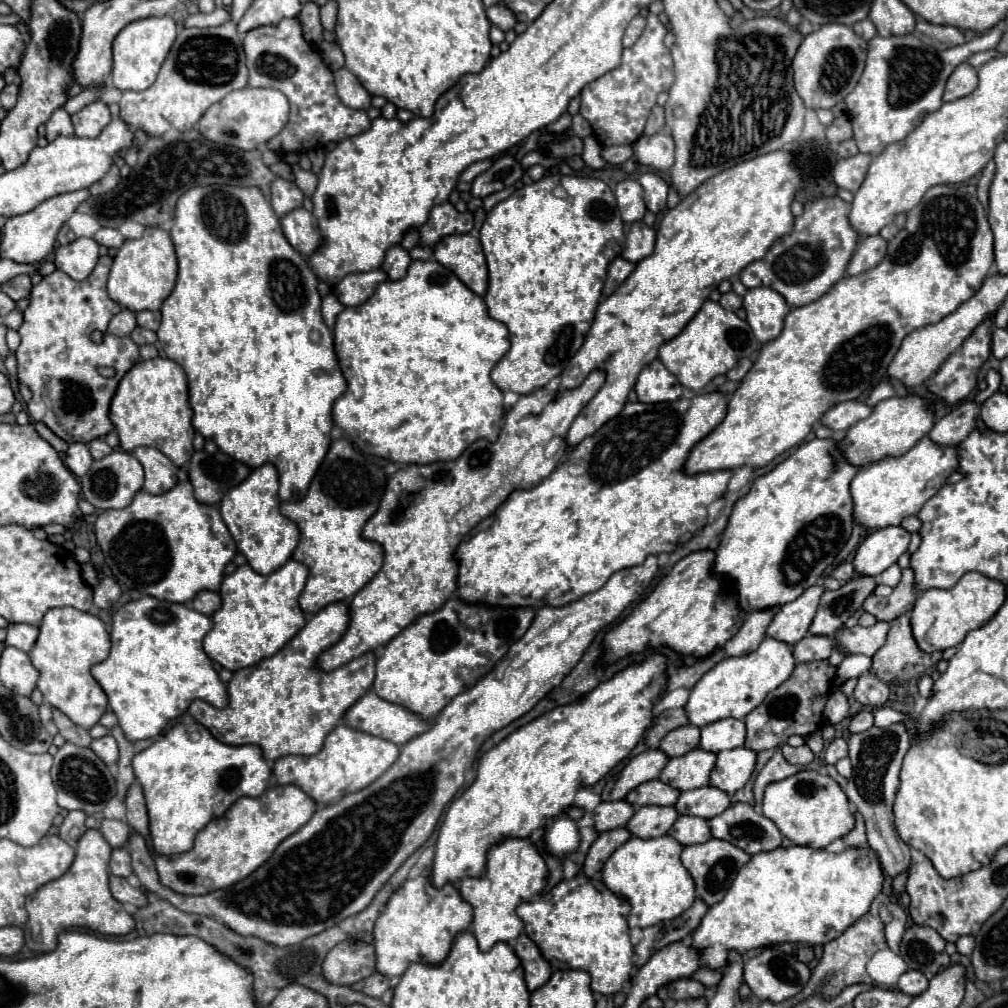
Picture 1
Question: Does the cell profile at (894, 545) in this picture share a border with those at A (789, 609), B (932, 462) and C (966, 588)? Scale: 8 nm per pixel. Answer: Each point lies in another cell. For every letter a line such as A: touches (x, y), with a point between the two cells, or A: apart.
A: apart
B: touches (884, 526)
C: apart

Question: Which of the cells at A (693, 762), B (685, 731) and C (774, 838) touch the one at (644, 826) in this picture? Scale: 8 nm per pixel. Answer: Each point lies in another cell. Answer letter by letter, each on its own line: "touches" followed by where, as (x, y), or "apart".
A: apart
B: apart
C: apart

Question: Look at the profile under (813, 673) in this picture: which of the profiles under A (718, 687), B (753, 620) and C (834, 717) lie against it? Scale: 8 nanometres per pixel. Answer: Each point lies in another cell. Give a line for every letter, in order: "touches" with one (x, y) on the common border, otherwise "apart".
A: touches (769, 692)
B: apart
C: touches (826, 702)

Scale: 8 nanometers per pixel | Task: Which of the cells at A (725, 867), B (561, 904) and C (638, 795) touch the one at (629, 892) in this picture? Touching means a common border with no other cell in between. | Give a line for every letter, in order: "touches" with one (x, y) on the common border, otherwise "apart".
A: touches (688, 872)
B: touches (620, 897)
C: apart

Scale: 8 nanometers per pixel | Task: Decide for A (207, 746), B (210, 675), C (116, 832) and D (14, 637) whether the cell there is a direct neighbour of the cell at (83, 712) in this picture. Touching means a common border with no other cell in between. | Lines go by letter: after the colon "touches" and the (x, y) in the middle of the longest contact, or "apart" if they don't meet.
A: apart
B: touches (100, 662)
C: apart
D: touches (35, 640)

